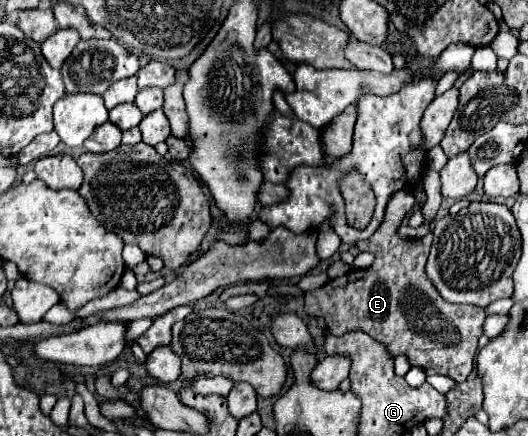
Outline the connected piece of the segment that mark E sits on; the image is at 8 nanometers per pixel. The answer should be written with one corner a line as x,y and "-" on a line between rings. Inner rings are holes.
397,191
387,203
385,219
377,233
373,233
365,241
357,241
361,251
375,253
375,261
369,269
353,269
343,277
331,279
323,287
305,293
305,313
311,317
323,317
329,333
343,335
347,331
361,329
373,339
387,345
391,355
407,353
411,365
419,365
427,371
427,375
447,375
457,383
465,381
473,371
473,359
477,353
477,339
481,337
481,327
485,319
485,311
475,305
455,305
441,299
435,291
433,283
425,275
425,261
429,255
429,247
433,235
427,233
421,239
401,239
397,237
398,224
412,210
415,198
411,191
-
415,293
417,297
409,297
411,305
405,303
405,295
-
425,301
429,303
429,321
409,319
409,313
425,311

